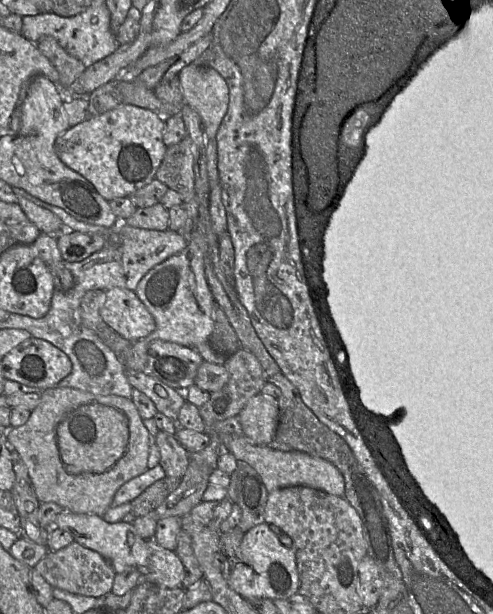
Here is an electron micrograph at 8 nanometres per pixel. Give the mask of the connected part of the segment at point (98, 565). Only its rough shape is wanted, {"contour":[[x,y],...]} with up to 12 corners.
{"contour":[[73,541],[33,568],[53,587],[101,597],[116,572]]}

